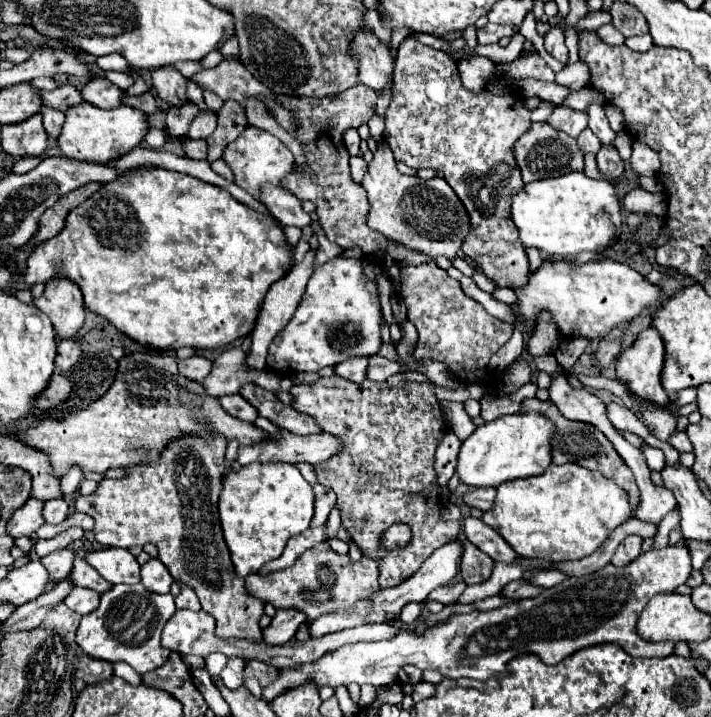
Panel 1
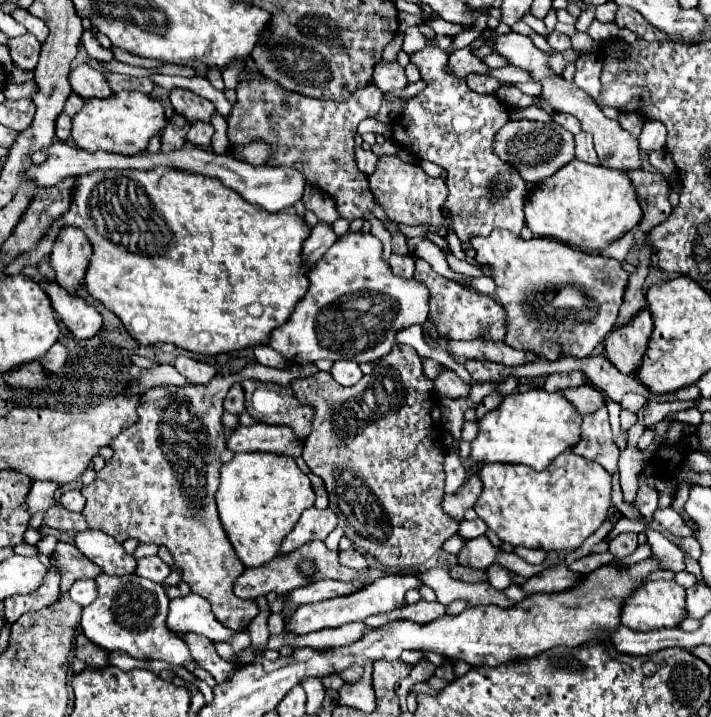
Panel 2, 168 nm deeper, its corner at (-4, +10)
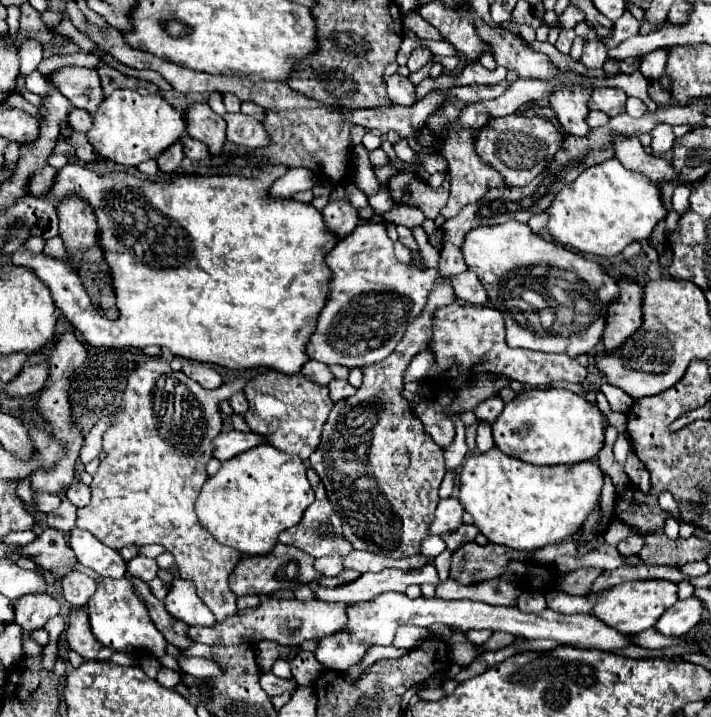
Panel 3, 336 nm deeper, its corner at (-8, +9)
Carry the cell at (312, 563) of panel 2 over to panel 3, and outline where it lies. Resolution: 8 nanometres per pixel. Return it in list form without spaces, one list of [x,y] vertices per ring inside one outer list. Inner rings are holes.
[[[278,543],[268,555],[242,557],[242,561],[234,567],[234,573],[230,575],[230,589],[234,589],[234,593],[238,597],[242,597],[242,595],[268,595],[278,589],[294,589],[298,585],[318,581],[322,577],[324,575],[314,569],[314,557],[310,557],[308,553],[304,553],[300,549]]]

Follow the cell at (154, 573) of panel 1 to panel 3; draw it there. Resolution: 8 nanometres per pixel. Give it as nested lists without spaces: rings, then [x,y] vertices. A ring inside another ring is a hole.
[[[138,555],[132,561],[128,561],[130,577],[136,577],[136,579],[140,579],[144,583],[150,583],[154,577],[158,577],[158,571],[160,571],[160,567],[158,567],[158,563],[154,559]]]

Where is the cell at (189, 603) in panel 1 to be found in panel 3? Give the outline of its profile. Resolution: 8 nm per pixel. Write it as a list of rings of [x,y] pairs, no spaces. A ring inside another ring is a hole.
[[[154,579],[154,581],[150,581],[150,591],[152,591],[152,595],[154,595],[156,599],[162,601],[162,599],[168,595],[170,587],[168,587],[162,579]]]

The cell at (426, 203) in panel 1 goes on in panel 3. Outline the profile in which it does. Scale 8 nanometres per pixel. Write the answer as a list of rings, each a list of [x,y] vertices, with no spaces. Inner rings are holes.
[[[400,171],[390,177],[388,191],[396,205],[416,207],[426,215],[426,219],[436,219],[448,197],[444,187],[432,187],[412,171]]]

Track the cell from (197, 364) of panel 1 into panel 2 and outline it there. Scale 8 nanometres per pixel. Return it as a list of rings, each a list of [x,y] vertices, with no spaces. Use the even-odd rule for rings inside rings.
[[[178,356],[174,362],[174,368],[192,384],[208,384],[214,376],[216,376],[216,368],[206,364],[206,362],[198,362],[192,360],[188,356]]]

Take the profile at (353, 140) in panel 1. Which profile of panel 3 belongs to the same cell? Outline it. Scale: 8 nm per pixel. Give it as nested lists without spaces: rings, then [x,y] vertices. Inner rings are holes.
[[[362,143],[354,147],[352,163],[354,163],[354,171],[356,171],[354,185],[368,197],[376,195],[382,187],[380,187],[380,183],[378,183],[378,179],[374,175],[374,169],[372,169],[372,165],[368,161],[368,151],[366,151],[366,147]]]

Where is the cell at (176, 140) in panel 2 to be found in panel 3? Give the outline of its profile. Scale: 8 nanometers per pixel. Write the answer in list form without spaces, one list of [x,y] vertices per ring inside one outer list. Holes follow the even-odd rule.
[[[176,141],[172,147],[168,147],[164,153],[160,153],[160,157],[156,159],[158,161],[158,167],[160,171],[166,171],[166,173],[174,173],[180,163],[184,159],[184,151],[182,151],[182,143]]]

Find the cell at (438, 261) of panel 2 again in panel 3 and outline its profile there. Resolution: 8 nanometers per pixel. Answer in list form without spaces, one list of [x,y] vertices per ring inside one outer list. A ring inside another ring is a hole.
[[[396,227],[396,229],[398,229],[398,235],[400,235],[400,241],[402,241],[412,253],[418,253],[418,243],[416,243],[412,231],[410,231],[408,227]]]

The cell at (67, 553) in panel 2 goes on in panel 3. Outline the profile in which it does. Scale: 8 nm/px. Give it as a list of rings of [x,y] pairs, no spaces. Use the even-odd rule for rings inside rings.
[[[46,529],[30,545],[26,545],[20,555],[30,555],[44,569],[50,571],[56,579],[64,579],[68,573],[76,571],[76,555],[66,543],[64,535],[56,529]]]

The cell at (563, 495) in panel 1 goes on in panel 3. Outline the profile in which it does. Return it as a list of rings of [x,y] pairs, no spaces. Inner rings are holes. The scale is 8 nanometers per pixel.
[[[490,449],[488,453],[476,453],[466,459],[458,483],[458,499],[462,499],[464,509],[474,517],[474,525],[488,541],[512,549],[534,551],[580,535],[588,515],[600,507],[604,473],[594,461],[534,467]]]

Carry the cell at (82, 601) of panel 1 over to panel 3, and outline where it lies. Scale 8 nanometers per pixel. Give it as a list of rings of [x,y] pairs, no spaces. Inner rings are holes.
[[[74,571],[74,573],[70,573],[70,577],[64,577],[62,587],[64,587],[66,601],[70,601],[78,609],[86,609],[90,597],[94,595],[96,581],[86,573]]]

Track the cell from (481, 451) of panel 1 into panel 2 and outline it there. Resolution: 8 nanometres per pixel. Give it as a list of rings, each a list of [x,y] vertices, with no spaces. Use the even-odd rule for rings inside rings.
[[[532,388],[528,392],[514,392],[506,396],[498,408],[488,412],[480,422],[480,432],[472,442],[470,458],[476,464],[514,462],[526,464],[534,470],[548,468],[548,464],[580,440],[582,414],[560,394]]]

